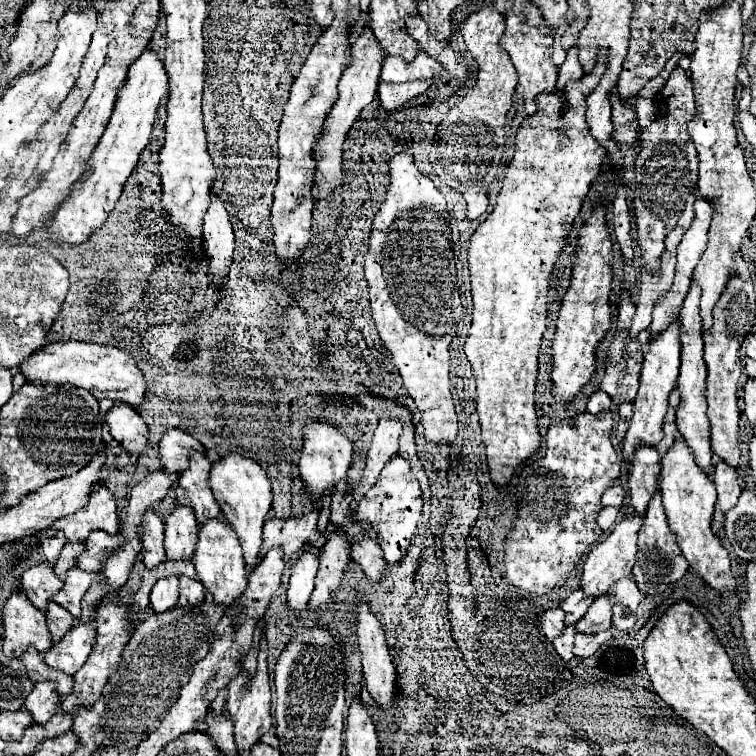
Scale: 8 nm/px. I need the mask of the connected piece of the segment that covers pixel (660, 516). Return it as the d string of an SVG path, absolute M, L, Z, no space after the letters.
M656 493L652 497L652 501L650 501L648 513L644 517L644 523L642 523L640 531L638 531L638 555L636 555L636 565L632 569L634 581L636 581L638 589L642 591L642 595L656 597L656 595L664 593L668 585L672 585L678 579L682 579L686 569L688 569L688 561L682 555L674 533L668 527L668 521L666 521L666 515L664 515L664 507L662 507L662 495Z

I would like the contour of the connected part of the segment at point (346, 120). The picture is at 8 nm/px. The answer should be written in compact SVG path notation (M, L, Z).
M364 25L364 33L360 33L360 37L356 37L354 43L352 43L352 65L346 67L342 77L340 77L338 101L334 103L332 111L328 113L324 129L322 129L322 133L316 141L316 149L314 149L316 173L314 175L318 179L314 181L314 187L312 187L314 199L320 199L320 197L328 195L342 181L342 143L344 143L346 133L350 131L352 123L360 115L360 111L374 99L374 95L378 91L382 61L384 61L384 51L380 49L380 43L376 41L376 35L372 33L370 25Z

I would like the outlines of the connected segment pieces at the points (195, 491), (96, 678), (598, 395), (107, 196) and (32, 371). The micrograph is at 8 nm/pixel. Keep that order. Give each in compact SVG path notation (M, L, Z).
M192 453L190 467L180 473L178 487L176 487L176 503L192 507L198 523L222 517L222 511L216 505L216 499L208 485L210 469L212 463L206 455Z
M116 595L114 601L108 601L108 599L106 599L104 605L98 609L98 617L96 617L98 639L96 639L96 645L94 645L94 649L92 649L88 661L86 661L84 667L74 675L73 692L62 702L62 708L66 713L74 713L76 707L86 707L86 709L90 709L90 707L98 701L98 697L100 697L104 685L108 683L108 677L116 671L116 667L118 667L118 663L120 663L120 659L122 659L124 645L128 643L128 639L130 639L130 635L132 635L132 631L128 631L130 625L126 623L126 617L128 617L128 613L126 613L126 609L122 609L122 605L120 605L120 595Z
M596 391L592 397L590 397L590 401L588 401L588 413L600 413L600 411L610 411L612 409L612 401L610 401L610 397L606 395L606 393L602 393L602 391Z
M146 49L134 65L128 69L128 77L124 87L120 87L120 93L116 97L112 117L106 125L106 131L102 135L100 145L96 147L92 159L88 161L86 179L76 185L72 197L60 205L60 209L54 215L54 221L50 225L48 241L54 245L70 243L80 245L90 239L90 235L100 229L108 217L108 213L114 209L114 203L118 201L122 187L130 173L136 169L138 157L142 149L148 143L148 137L152 133L152 123L160 105L160 99L168 95L168 77L162 61L156 57L152 49Z
M60 341L42 347L32 353L22 365L22 373L28 381L56 383L56 385L76 385L88 389L96 399L124 401L132 407L138 407L144 401L144 375L140 373L136 361L122 349L98 343L78 343L78 341Z

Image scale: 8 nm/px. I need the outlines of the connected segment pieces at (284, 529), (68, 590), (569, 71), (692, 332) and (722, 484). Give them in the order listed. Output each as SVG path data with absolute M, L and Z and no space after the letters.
M310 511L302 517L268 519L264 525L262 555L266 555L266 551L272 547L284 547L284 559L292 557L304 545L312 545L314 549L322 549L326 533L320 533L316 527L318 515L320 513Z
M74 567L74 569L68 571L64 589L60 593L56 593L52 597L52 601L62 605L64 609L68 609L72 613L72 617L76 621L80 621L80 617L82 617L82 597L90 589L90 585L96 583L96 581L104 581L104 577L100 577L98 573L92 575L92 573L86 573L78 567Z
M574 45L574 47L570 47L570 49L566 51L566 61L564 61L564 65L558 69L558 89L562 91L568 81L580 79L582 75L584 75L584 71L580 69L578 49L576 49L576 45Z
M692 281L690 291L684 299L684 307L680 311L680 325L682 325L682 335L680 335L680 377L678 377L678 391L680 391L680 405L676 411L676 423L682 439L692 447L696 463L710 475L710 421L706 415L706 365L704 365L704 341L702 341L702 331L700 331L700 287Z
M720 461L716 465L716 473L714 473L714 487L718 491L718 499L716 499L716 507L714 507L714 517L712 517L712 531L716 533L720 527L724 527L724 517L726 517L726 511L730 511L740 493L742 493L742 487L740 487L740 479L738 479L738 471L730 465L726 465L724 461Z

